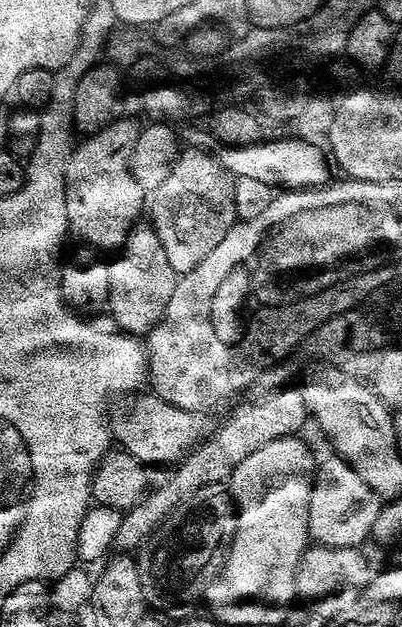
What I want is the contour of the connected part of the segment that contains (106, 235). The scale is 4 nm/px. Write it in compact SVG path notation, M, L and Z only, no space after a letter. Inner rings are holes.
M117 118L99 131L91 133L72 149L66 166L66 212L68 231L85 240L92 250L101 248L115 253L124 247L128 235L137 227L140 211L146 208L146 193L130 170L134 142L138 142L141 121Z

